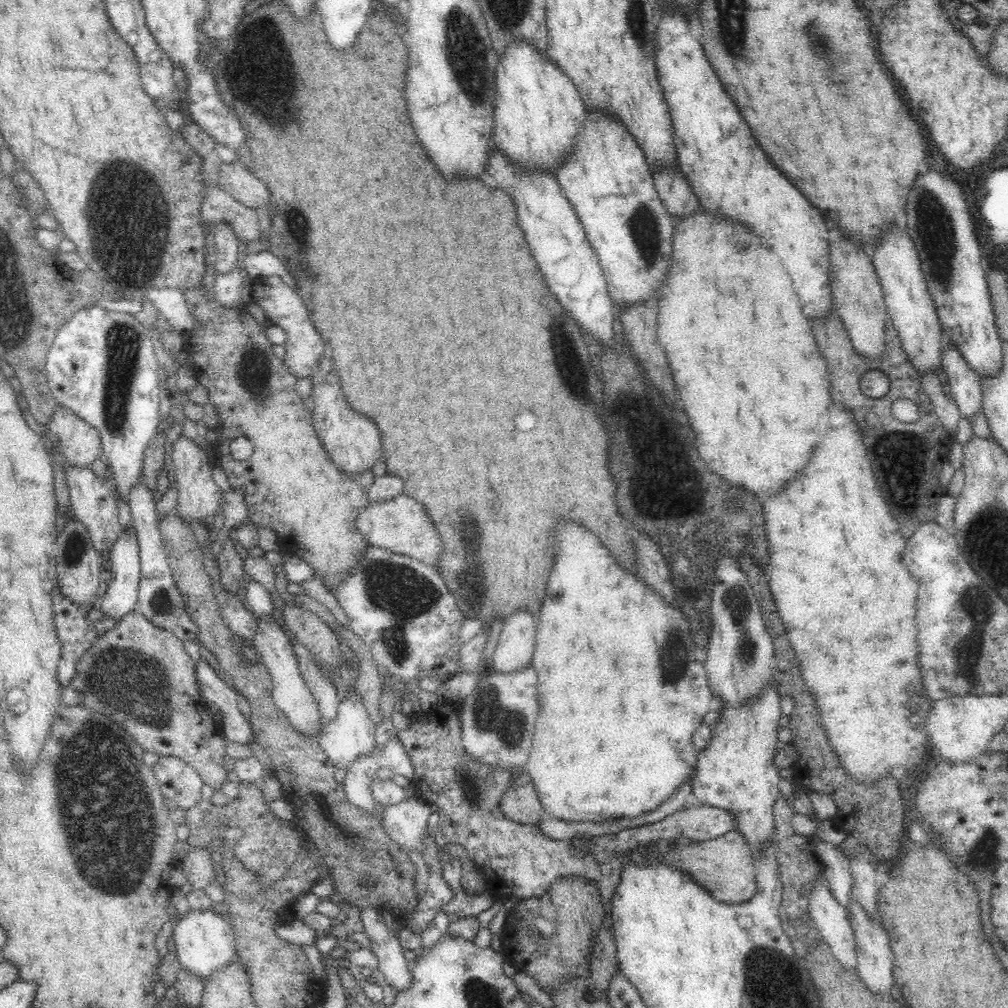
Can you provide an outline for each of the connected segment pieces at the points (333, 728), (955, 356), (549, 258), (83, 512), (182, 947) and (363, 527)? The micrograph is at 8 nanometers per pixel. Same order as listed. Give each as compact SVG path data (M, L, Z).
M350 692L350 698L342 697L343 693L341 693L341 699L339 708L336 713L336 718L332 718L328 723L325 723L322 726L321 734L318 736L319 745L321 746L324 754L330 759L332 765L336 769L342 769L346 773L348 772L348 768L350 768L350 764L354 764L353 762L362 755L367 755L369 752L376 750L376 741L374 740L375 729L377 725L372 722L372 719L368 716L367 709L364 707L362 703L360 694L357 692Z
M942 348L941 369L948 394L958 407L960 418L965 418L971 424L974 417L982 414L982 385L974 371L960 357L958 349Z
M496 151L490 152L490 160L488 160L488 174L498 183L498 189L507 192L512 197L516 205L516 213L518 213L518 225L525 232L525 239L529 244L529 249L533 254L534 260L542 273L542 279L549 289L549 292L556 297L556 301L564 307L564 311L576 321L580 333L584 333L598 344L598 350L611 351L615 347L616 334L619 329L616 328L614 322L614 310L612 307L612 299L608 295L607 284L604 273L602 272L598 257L594 249L588 243L580 220L574 212L574 208L564 196L559 186L558 180L552 174L545 174L541 170L536 172L521 172L519 166L509 164L504 154Z
M70 467L66 471L66 476L74 518L78 519L80 523L84 523L84 526L88 529L92 545L98 552L102 553L110 550L121 535L119 512L113 491L106 486L106 482L98 479L90 468Z
M192 910L184 918L175 922L173 938L177 946L177 960L181 969L192 975L198 975L204 982L211 978L215 972L225 969L237 960L234 931L228 918L210 910Z
M400 493L393 499L368 504L362 508L356 521L356 527L370 545L384 548L391 553L411 556L424 564L436 567L440 560L440 536L438 531L428 519L428 513L424 512L422 504Z

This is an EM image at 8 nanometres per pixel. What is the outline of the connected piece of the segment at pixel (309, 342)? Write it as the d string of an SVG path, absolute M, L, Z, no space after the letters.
M279 275L267 276L254 279L254 299L266 313L266 317L272 320L276 326L280 326L286 333L286 340L282 343L285 353L282 358L288 370L298 379L307 378L313 380L315 368L319 365L320 359L328 355L330 350L316 331L312 321L308 318L308 309L304 306L298 294L286 287Z

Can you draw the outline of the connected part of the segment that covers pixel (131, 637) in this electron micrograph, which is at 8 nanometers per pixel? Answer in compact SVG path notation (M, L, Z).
M139 610L129 612L84 652L77 661L76 675L68 686L81 695L78 706L94 708L96 712L122 722L124 731L145 752L153 752L158 756L175 756L183 760L202 778L203 784L210 785L214 791L220 791L224 783L230 782L228 773L222 766L222 760L226 757L223 727L208 712L202 701L196 679L196 663L186 653L184 644L178 637L152 625Z

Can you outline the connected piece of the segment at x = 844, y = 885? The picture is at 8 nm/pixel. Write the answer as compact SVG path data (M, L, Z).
M814 836L814 842L820 858L825 864L825 876L828 883L828 891L834 895L834 899L840 903L845 910L850 910L851 888L853 878L851 875L849 857L844 855L837 846L829 844L828 840L820 841Z

